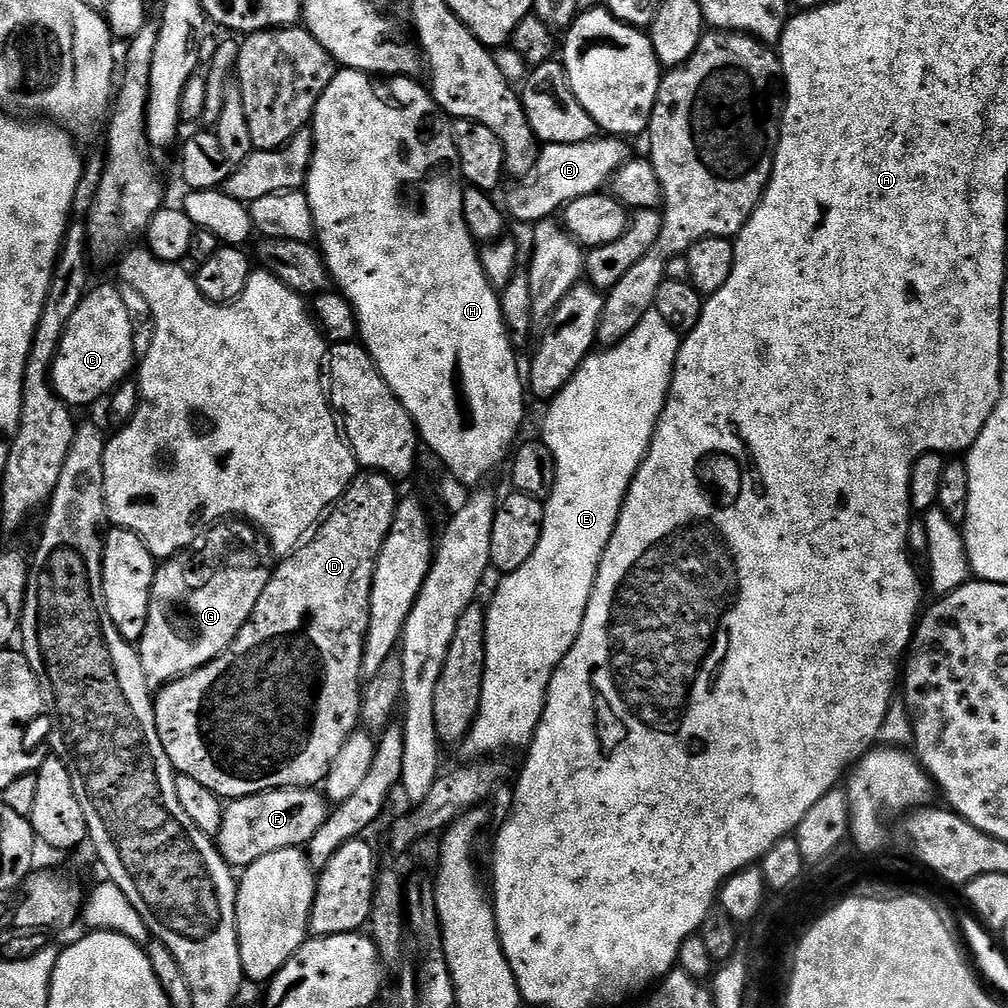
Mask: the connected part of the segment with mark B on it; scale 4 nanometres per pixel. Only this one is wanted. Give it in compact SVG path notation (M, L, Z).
M597 138L594 140L587 140L586 142L578 142L577 144L544 144L543 147L539 149L536 160L530 167L519 177L520 180L512 189L508 192L508 208L506 204L506 212L509 217L512 216L516 220L532 220L531 222L539 222L542 220L547 220L549 218L555 217L557 213L563 209L564 205L570 203L574 198L582 198L586 194L594 194L595 192L601 191L611 181L612 176L617 172L618 169L624 165L624 161L629 159L630 152L623 139L620 138Z

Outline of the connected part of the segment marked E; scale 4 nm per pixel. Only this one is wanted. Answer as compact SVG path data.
M649 310L634 326L634 330L625 340L617 344L605 347L603 350L593 351L580 364L580 368L572 377L570 382L557 396L552 397L547 405L548 413L544 416L544 436L542 442L554 454L556 463L556 481L554 490L549 494L544 505L544 525L542 534L538 538L538 546L534 546L534 554L518 566L518 570L507 573L504 580L496 588L496 593L492 596L492 601L486 604L486 623L488 633L484 635L484 677L482 678L482 694L480 695L480 708L476 712L476 720L472 723L468 735L462 741L465 757L468 758L488 758L493 754L500 754L504 747L523 749L532 739L536 732L536 727L540 724L540 719L544 713L544 703L548 697L548 687L552 681L552 675L556 672L556 667L562 662L562 658L574 646L574 642L580 633L582 618L586 614L588 599L592 593L592 587L596 581L596 575L600 569L600 563L604 557L606 546L616 529L616 523L620 517L620 511L624 505L624 499L628 493L628 488L632 484L632 479L636 476L636 471L640 468L640 463L648 456L648 447L652 444L652 439L656 433L656 424L660 421L660 415L664 409L664 403L668 400L668 393L672 391L672 371L676 365L676 355L680 349L681 333L676 332L668 325L666 318L662 318L654 310Z

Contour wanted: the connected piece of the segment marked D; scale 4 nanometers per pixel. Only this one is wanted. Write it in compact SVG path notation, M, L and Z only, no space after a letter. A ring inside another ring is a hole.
M364 470L355 476L335 507L327 513L323 523L315 529L311 539L301 543L292 555L283 557L279 561L280 565L273 570L272 577L270 575L267 577L262 594L258 598L258 606L254 606L250 618L244 623L242 630L234 638L234 642L230 642L228 649L198 670L187 672L185 676L179 676L177 680L168 681L155 693L154 718L158 738L162 742L162 750L166 750L166 758L170 758L173 769L179 775L194 778L194 782L206 786L206 790L210 790L224 802L246 798L259 792L269 792L275 788L316 788L323 785L324 779L330 774L330 766L334 766L334 758L338 758L342 746L346 744L353 732L357 731L361 723L364 639L368 636L372 583L380 551L386 542L390 526L394 522L398 503L395 487L397 488L397 485L380 472Z

